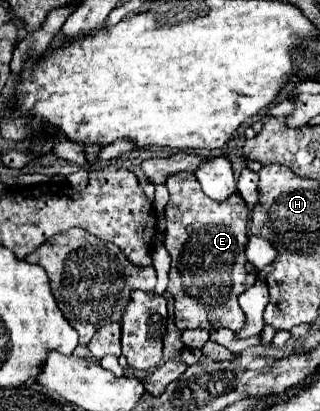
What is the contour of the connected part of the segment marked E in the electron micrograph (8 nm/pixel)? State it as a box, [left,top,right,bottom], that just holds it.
[165,173,257,331]

